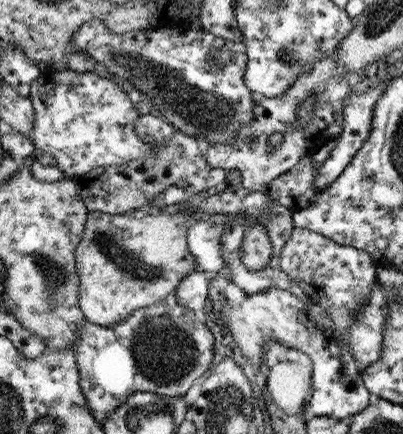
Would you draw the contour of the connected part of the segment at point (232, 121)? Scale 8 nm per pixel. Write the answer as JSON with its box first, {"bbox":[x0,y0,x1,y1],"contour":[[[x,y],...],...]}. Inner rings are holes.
{"bbox":[71,18,255,144],"contour":[[[95,18],[78,27],[72,35],[71,43],[78,53],[89,56],[97,62],[98,72],[108,77],[123,80],[134,88],[144,92],[156,104],[159,117],[175,126],[180,132],[191,136],[203,137],[210,144],[233,144],[241,128],[253,117],[255,107],[254,93],[246,86],[243,76],[248,57],[246,46],[241,42],[229,41],[197,28],[188,28],[184,24],[165,26],[162,28],[116,32],[109,29],[104,21]],[[226,46],[234,58],[228,64],[213,64],[209,56],[218,48]]]}

